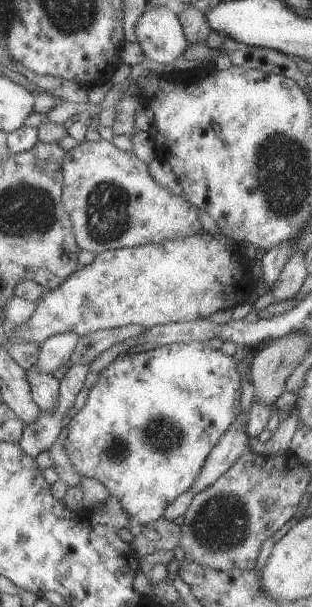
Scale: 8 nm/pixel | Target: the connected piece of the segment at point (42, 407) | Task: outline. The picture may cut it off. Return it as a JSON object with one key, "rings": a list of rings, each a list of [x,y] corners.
{"rings":[[[35,367],[25,370],[30,395],[40,411],[53,411],[57,407],[59,380],[54,375],[37,371]]]}

